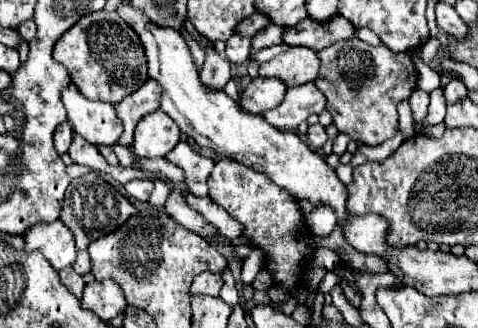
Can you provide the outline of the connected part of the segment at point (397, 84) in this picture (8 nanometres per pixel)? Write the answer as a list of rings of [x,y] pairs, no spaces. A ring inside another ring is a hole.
[[[348,38],[344,42],[336,42],[336,44],[320,50],[318,58],[320,58],[320,74],[314,80],[314,84],[326,96],[326,110],[332,114],[334,126],[340,132],[348,134],[352,140],[364,142],[368,146],[378,146],[384,140],[392,138],[398,128],[396,104],[406,100],[410,96],[410,92],[416,88],[416,70],[414,70],[412,58],[408,54],[390,52],[384,44],[370,46],[358,38]]]

